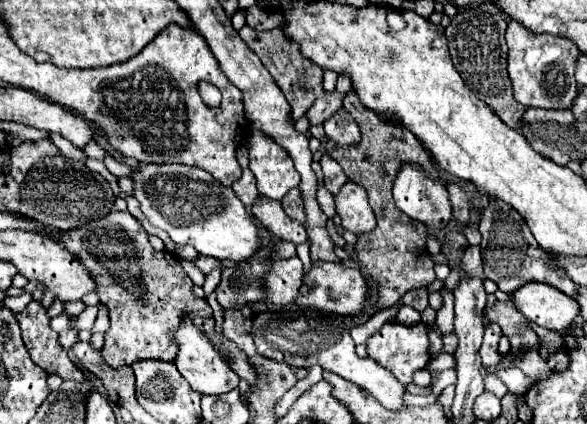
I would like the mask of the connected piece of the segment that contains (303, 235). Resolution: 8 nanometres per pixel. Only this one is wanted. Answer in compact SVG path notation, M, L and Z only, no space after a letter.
M259 196L255 206L253 206L253 214L257 220L261 220L261 224L273 232L275 236L279 236L281 240L289 240L293 244L303 244L307 242L307 232L301 226L301 222L289 218L279 202L273 202L265 196Z

